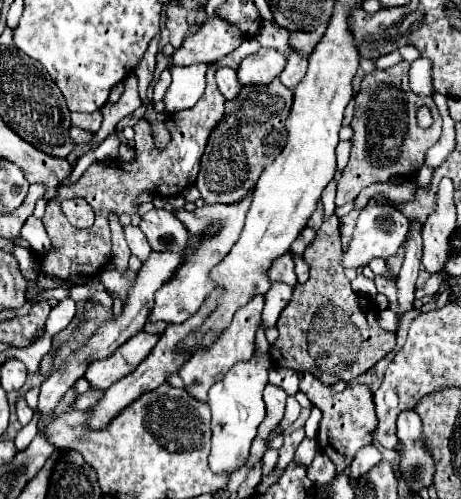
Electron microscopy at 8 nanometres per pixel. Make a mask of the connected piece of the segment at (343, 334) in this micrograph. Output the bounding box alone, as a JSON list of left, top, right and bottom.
[271,217,395,381]

